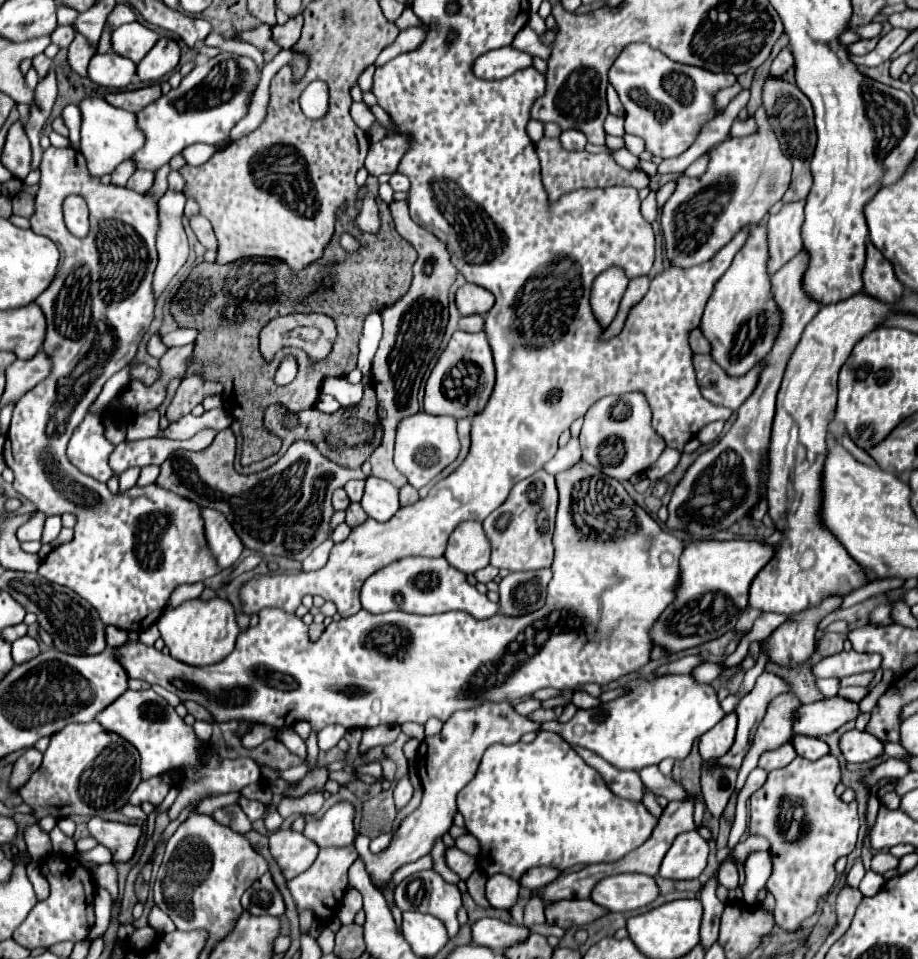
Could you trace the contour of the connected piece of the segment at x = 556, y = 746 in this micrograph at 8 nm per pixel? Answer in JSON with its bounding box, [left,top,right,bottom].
[457,730,659,880]

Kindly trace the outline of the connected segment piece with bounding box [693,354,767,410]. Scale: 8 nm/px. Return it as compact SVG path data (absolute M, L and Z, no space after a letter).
M695 354L693 364L695 364L695 372L697 372L697 382L699 382L701 394L709 402L727 406L731 410L737 410L749 398L749 394L757 388L761 372L767 368L767 364L761 360L747 374L729 376L707 354Z

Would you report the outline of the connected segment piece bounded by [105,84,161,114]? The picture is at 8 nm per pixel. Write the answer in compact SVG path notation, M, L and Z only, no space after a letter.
M151 84L151 86L145 86L145 88L139 88L139 90L131 90L131 92L113 92L113 94L107 94L105 100L117 108L123 108L123 110L129 110L133 114L141 112L147 104L151 104L153 100L157 100L161 96L161 86L159 84Z

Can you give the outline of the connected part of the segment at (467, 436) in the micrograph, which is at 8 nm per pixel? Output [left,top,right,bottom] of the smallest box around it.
[439,418,471,480]

